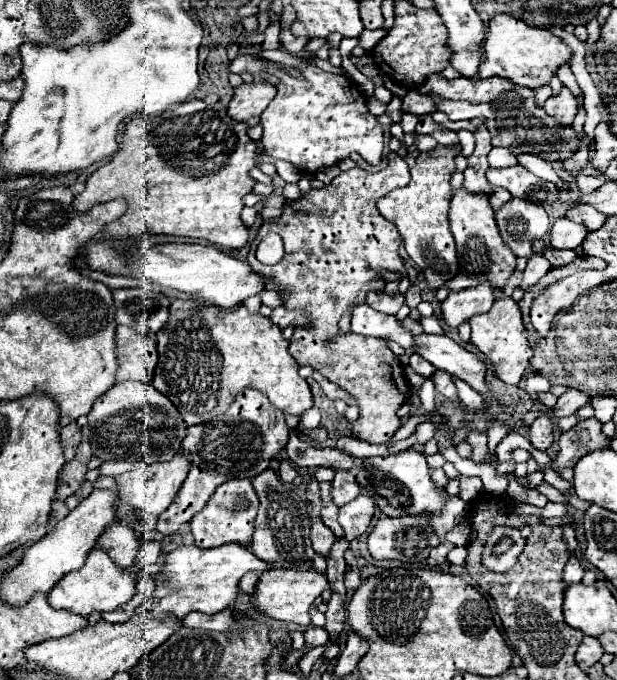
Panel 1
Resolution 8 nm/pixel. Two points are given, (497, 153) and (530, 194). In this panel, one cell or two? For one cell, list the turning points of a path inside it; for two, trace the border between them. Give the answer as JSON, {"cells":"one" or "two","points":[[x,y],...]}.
{"cells":"two","points":[[489,167],[497,169],[512,168],[514,166],[517,166],[519,163]]}

